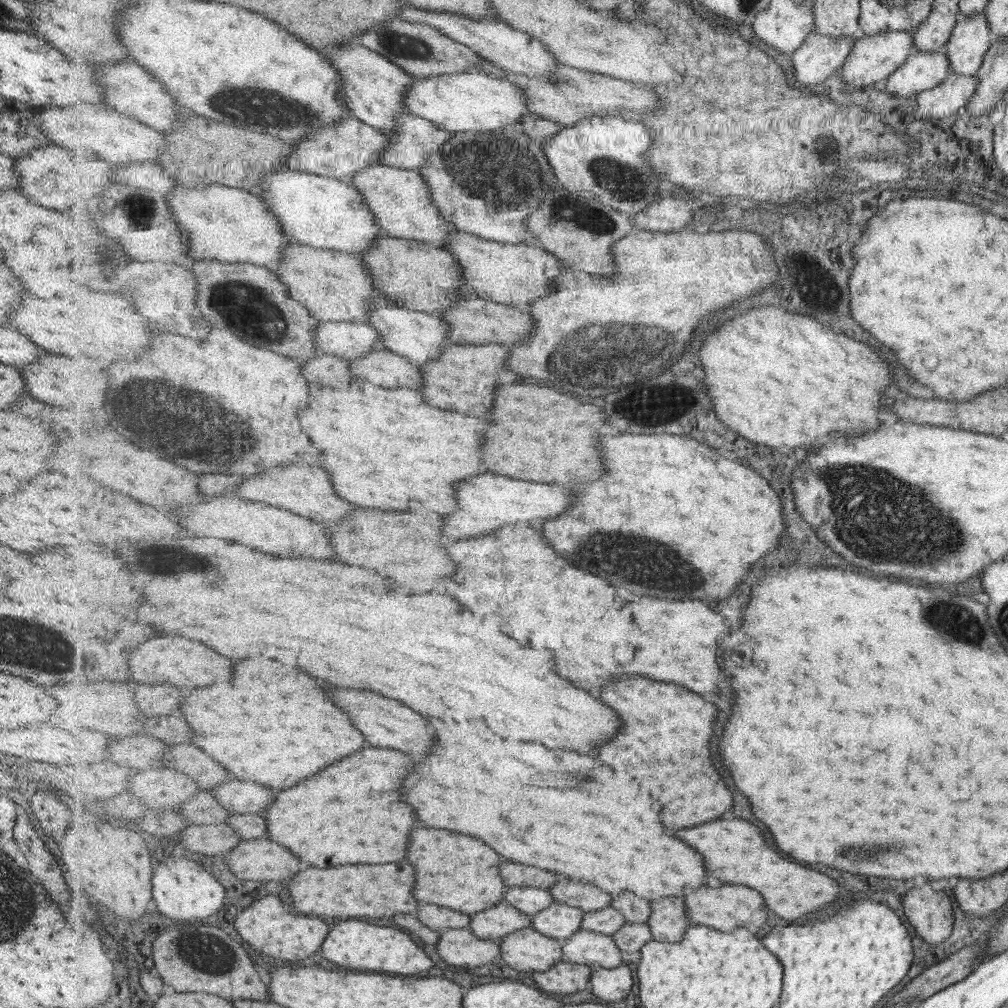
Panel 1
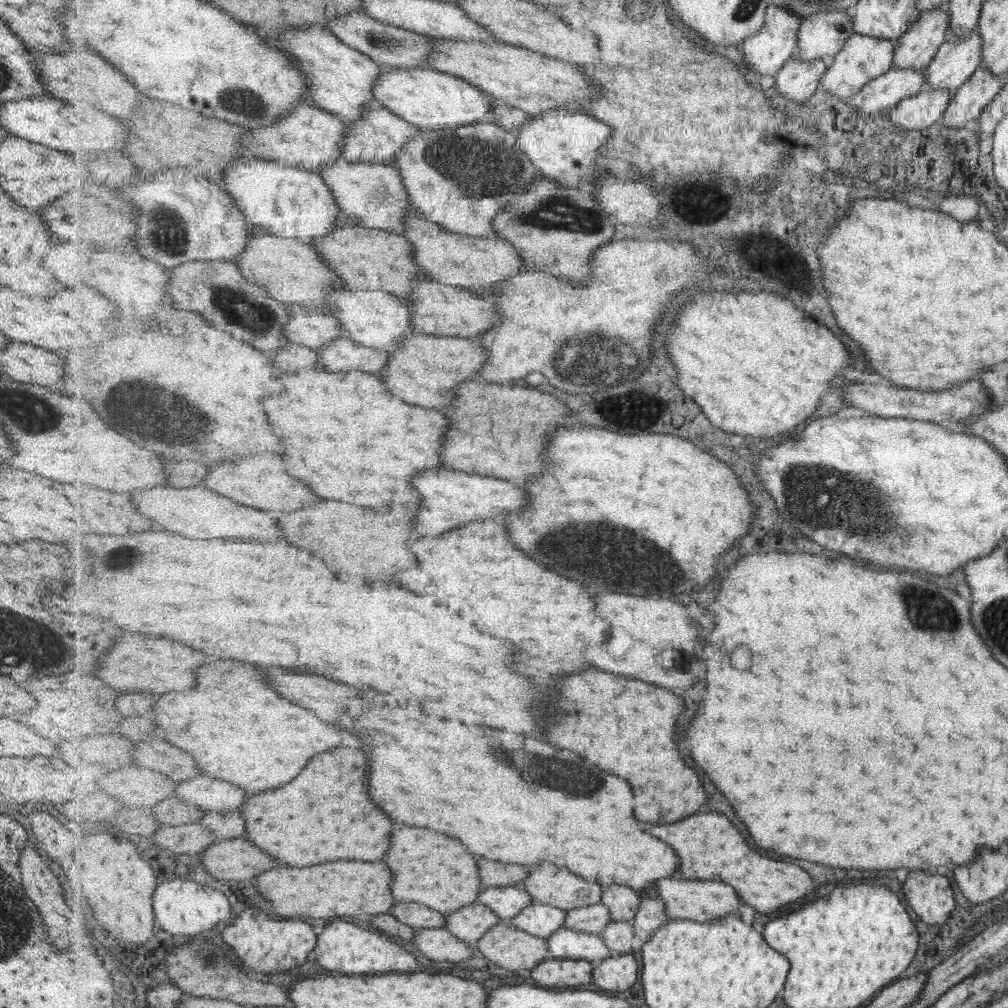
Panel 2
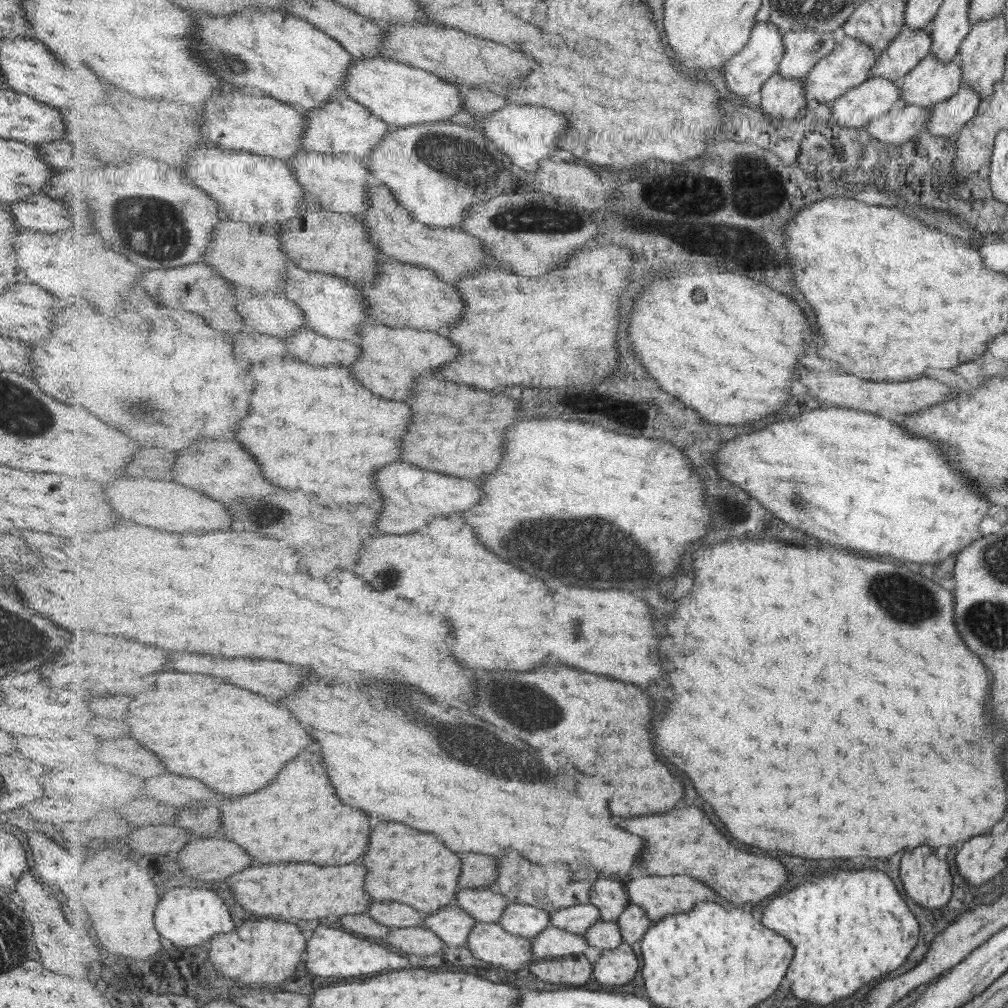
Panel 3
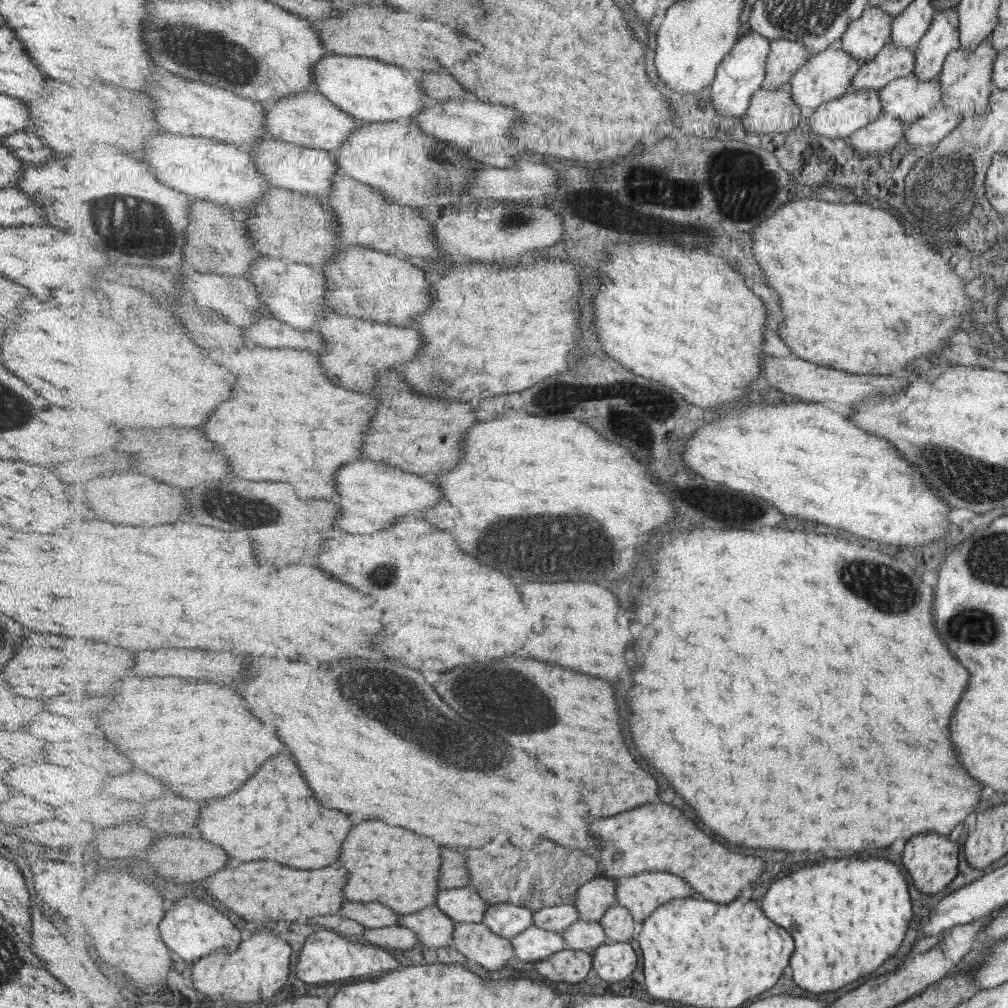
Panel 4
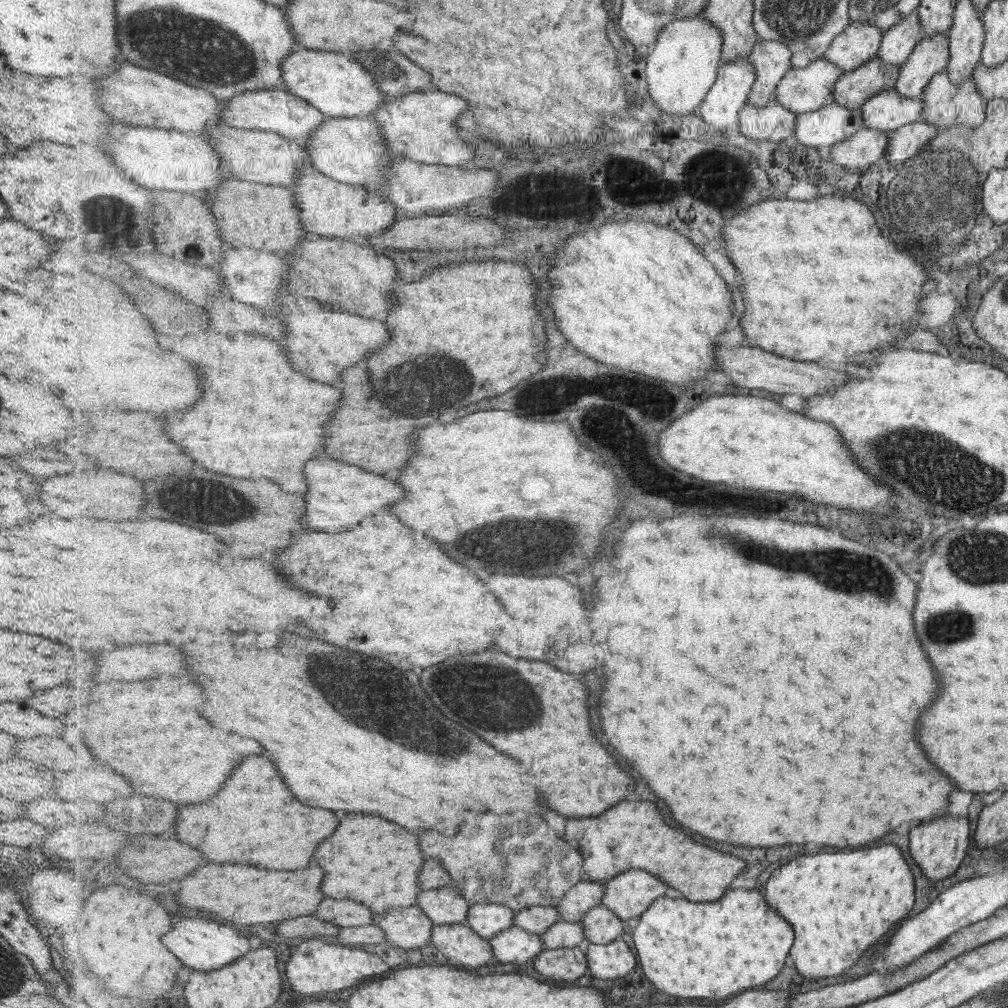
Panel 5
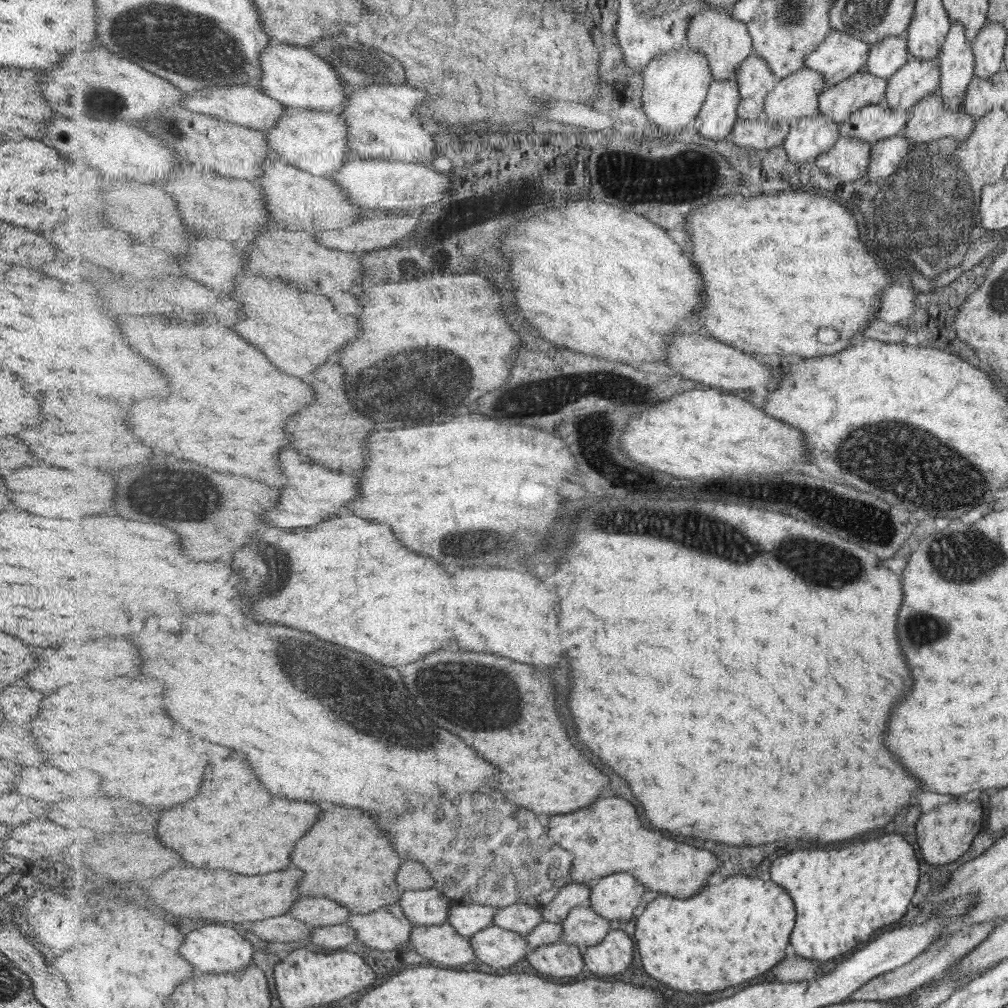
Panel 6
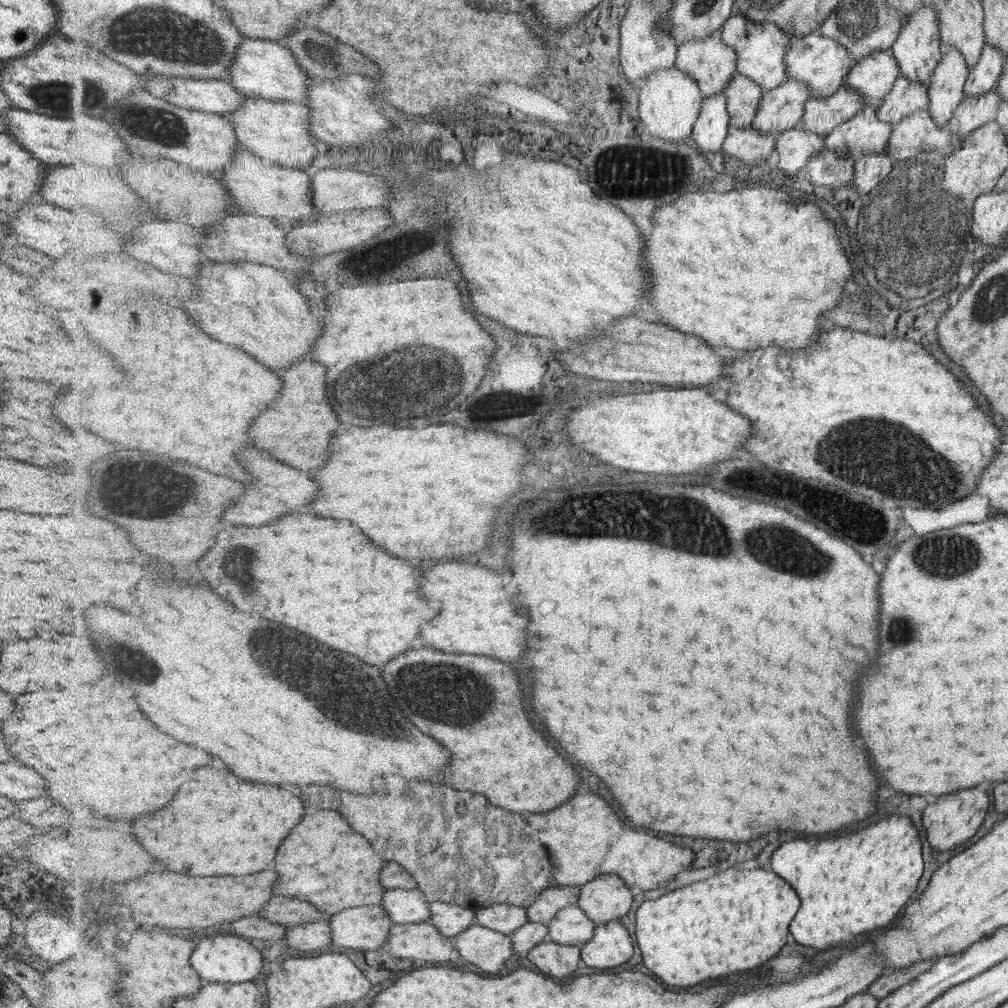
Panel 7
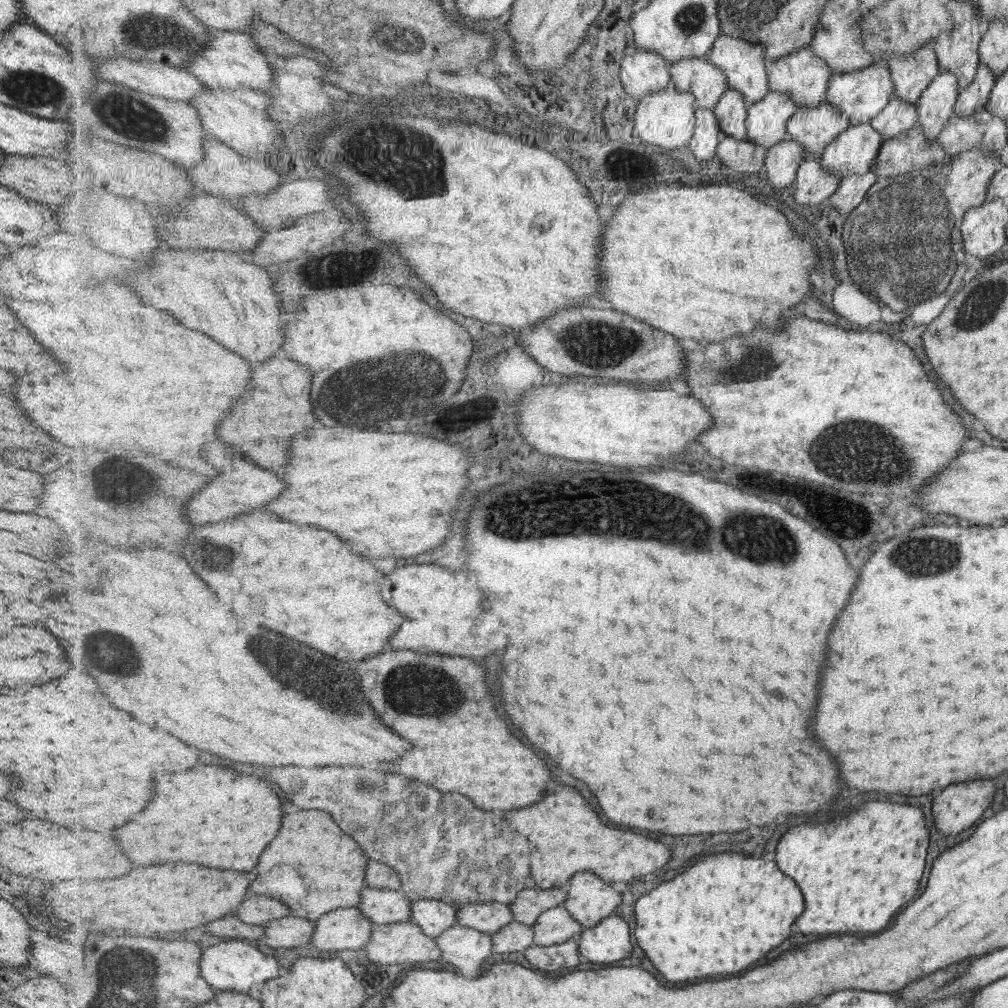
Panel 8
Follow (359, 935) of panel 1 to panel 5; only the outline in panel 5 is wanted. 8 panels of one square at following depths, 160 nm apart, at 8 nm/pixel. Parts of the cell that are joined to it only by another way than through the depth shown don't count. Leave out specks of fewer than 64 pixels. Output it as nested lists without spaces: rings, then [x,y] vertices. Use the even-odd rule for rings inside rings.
[[[307,938],[291,956],[293,958],[286,964],[286,976],[291,988],[304,996],[303,1000],[316,999],[327,992],[345,990],[391,970],[391,965],[385,964],[385,960],[377,954],[366,952],[360,947],[329,944],[321,938]]]

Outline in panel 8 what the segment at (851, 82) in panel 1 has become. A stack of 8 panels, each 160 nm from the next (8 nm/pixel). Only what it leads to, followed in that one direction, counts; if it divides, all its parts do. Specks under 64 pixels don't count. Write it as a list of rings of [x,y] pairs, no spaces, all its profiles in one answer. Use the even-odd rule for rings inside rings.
[[[770,92],[766,98],[751,104],[748,108],[749,116],[746,124],[749,131],[748,140],[768,149],[785,141],[788,138],[789,119],[797,112],[797,104],[793,102],[789,94]]]

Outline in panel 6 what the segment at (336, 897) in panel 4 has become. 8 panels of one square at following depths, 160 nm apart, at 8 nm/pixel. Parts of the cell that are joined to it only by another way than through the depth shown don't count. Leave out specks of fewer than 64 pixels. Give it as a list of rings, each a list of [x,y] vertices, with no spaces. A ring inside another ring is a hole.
[[[175,868],[155,882],[151,896],[171,914],[205,918],[212,922],[242,922],[247,925],[257,920],[283,916],[299,900],[299,880],[303,870],[287,868],[265,876],[241,876],[229,870],[201,870],[201,868]]]

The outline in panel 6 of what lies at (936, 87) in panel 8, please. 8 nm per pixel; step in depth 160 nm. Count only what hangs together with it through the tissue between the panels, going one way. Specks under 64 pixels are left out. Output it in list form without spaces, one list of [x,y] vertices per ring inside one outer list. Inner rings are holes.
[[[951,23],[938,53],[939,94],[945,108],[957,107],[973,77],[974,56],[961,23]]]

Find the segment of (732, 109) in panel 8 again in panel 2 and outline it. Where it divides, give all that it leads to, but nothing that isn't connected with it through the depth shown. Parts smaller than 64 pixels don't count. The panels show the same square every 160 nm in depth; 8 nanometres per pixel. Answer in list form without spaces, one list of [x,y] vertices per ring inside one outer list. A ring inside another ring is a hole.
[[[831,9],[805,17],[798,32],[798,50],[794,58],[830,61],[844,49],[854,32],[851,10]]]

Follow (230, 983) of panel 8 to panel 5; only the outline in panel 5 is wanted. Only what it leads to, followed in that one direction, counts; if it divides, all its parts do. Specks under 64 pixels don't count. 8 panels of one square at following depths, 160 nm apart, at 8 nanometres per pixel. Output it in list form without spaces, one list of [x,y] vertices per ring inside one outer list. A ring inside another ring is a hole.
[[[189,917],[182,918],[173,926],[169,934],[163,936],[165,946],[185,962],[188,968],[200,971],[219,970],[228,964],[234,963],[238,958],[251,952],[249,939],[239,927],[227,926],[225,923],[219,924],[209,918]]]

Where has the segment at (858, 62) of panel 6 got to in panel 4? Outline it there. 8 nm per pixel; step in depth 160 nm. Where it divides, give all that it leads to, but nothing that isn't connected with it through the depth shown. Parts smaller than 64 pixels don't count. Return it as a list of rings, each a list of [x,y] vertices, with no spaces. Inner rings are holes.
[[[867,6],[839,38],[841,46],[861,62],[872,61],[892,40],[894,16],[885,9]]]

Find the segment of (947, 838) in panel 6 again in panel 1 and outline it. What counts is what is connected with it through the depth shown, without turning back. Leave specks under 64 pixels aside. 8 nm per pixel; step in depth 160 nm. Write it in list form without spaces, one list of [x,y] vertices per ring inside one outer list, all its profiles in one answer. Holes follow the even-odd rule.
[[[929,884],[912,888],[905,895],[904,912],[908,922],[924,944],[939,944],[952,932],[951,902],[945,896],[947,889],[933,891]]]

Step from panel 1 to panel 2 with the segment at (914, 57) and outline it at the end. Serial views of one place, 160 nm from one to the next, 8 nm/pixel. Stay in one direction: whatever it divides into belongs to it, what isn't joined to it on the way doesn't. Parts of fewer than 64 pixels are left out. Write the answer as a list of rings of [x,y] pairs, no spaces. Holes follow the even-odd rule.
[[[893,68],[888,74],[878,77],[861,92],[848,99],[851,108],[861,108],[867,114],[890,112],[903,100],[916,96],[925,87],[923,71]]]

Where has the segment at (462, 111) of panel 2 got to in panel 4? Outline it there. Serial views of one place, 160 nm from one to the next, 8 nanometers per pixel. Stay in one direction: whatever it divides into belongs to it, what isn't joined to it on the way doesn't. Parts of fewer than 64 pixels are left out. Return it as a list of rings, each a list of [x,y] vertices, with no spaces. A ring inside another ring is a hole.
[[[329,54],[317,63],[313,78],[315,92],[323,93],[333,106],[361,122],[391,122],[399,118],[412,120],[431,102],[416,74],[376,58]]]

